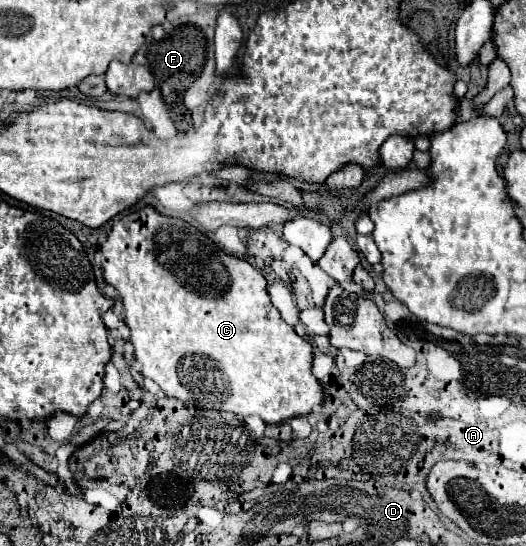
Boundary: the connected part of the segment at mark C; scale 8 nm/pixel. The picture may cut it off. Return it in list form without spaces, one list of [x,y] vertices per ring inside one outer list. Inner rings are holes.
[[[147,205],[145,209],[139,209],[135,213],[129,213],[129,215],[117,219],[113,223],[111,231],[107,233],[105,243],[101,245],[103,279],[109,285],[113,285],[121,295],[121,301],[123,301],[123,307],[125,307],[125,323],[131,329],[131,339],[129,341],[135,347],[135,359],[141,365],[141,375],[147,377],[147,379],[153,379],[167,397],[177,397],[181,401],[195,401],[205,409],[231,411],[239,417],[259,415],[265,423],[281,423],[281,421],[287,421],[295,415],[307,415],[313,409],[313,405],[319,405],[323,401],[321,385],[315,379],[315,375],[311,373],[311,359],[313,359],[311,343],[307,339],[299,337],[295,333],[295,329],[281,319],[279,311],[269,301],[265,277],[251,263],[247,263],[245,259],[237,259],[233,255],[223,253],[207,235],[203,235],[203,233],[191,235],[189,229],[191,229],[189,223],[165,217],[165,215],[157,213],[155,207]]]

